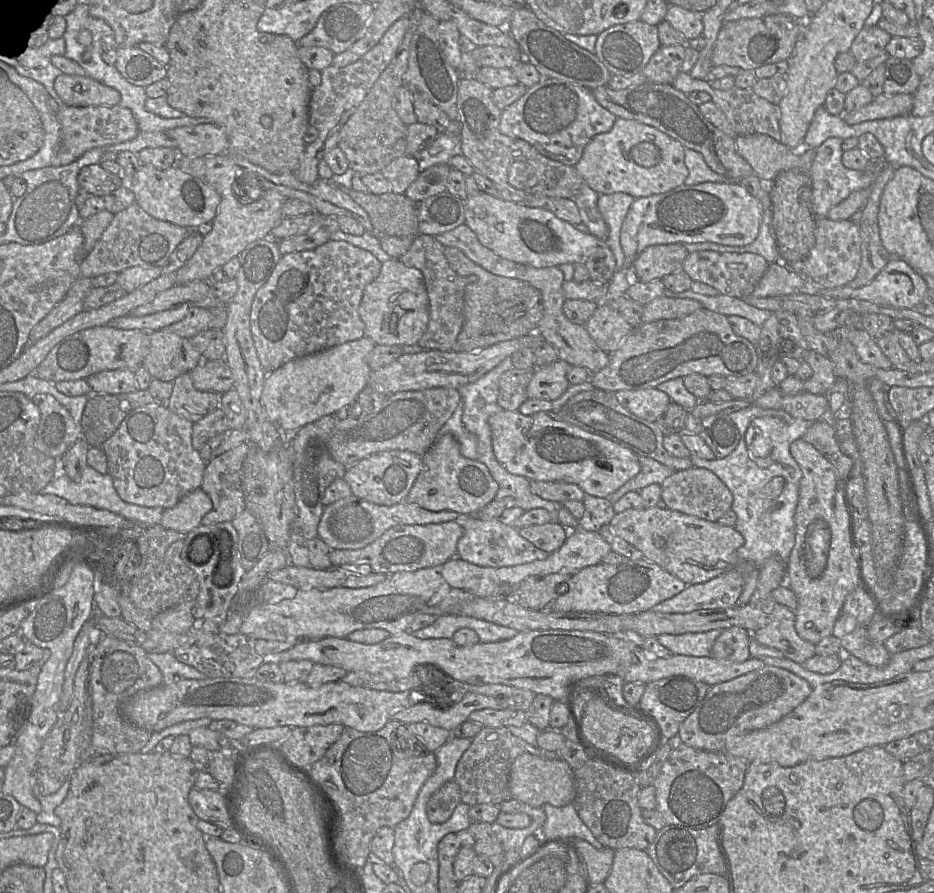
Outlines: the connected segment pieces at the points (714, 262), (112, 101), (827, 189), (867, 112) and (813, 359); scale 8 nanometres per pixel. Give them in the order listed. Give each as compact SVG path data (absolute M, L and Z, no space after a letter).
M705 250L689 253L682 269L693 281L710 285L721 294L743 299L752 295L768 266L769 263L759 254Z
M58 75L53 88L63 104L68 106L116 106L120 93L87 75Z
M831 137L826 139L817 149L809 174L812 180L812 204L817 217L827 217L831 208L857 190L870 188L875 178L874 173L846 168L842 163L843 139Z
M882 94L868 104L843 117L847 124L855 125L864 121L893 118L908 115L913 108L913 94Z
M811 349L805 352L803 359L813 370L812 376L803 380L804 390L813 394L824 395L837 380L833 361Z

